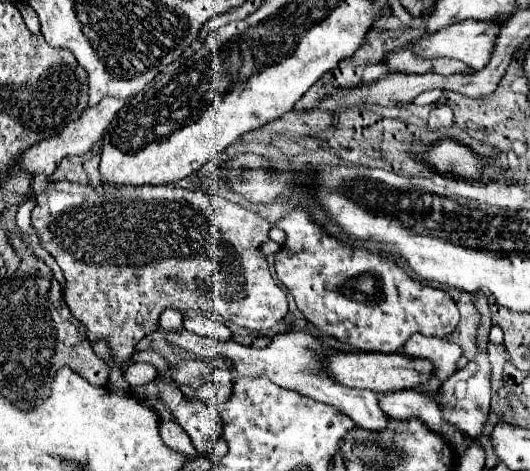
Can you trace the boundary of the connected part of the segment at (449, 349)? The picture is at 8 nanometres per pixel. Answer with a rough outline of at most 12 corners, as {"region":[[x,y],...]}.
{"region":[[416,333],[404,353],[426,357],[438,369],[434,379],[446,381],[456,371],[462,349],[448,339]]}

